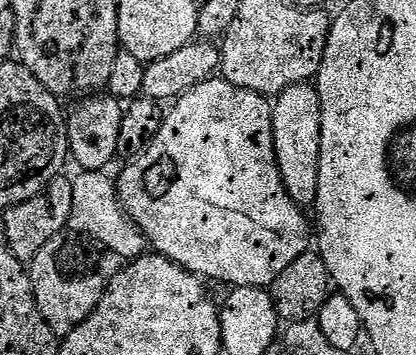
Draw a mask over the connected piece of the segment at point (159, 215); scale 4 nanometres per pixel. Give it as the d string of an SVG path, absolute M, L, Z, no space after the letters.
M222 79L202 81L193 86L188 93L183 94L166 110L161 131L157 131L157 139L147 148L140 157L134 158L123 169L123 174L117 177L117 188L119 190L119 201L123 209L135 220L145 236L148 246L160 257L167 257L177 262L182 269L189 270L197 277L211 281L224 281L227 287L244 285L245 287L264 288L293 263L302 253L308 252L310 243L313 241L313 229L307 226L303 218L304 210L289 199L289 191L285 191L285 183L281 179L281 171L275 154L275 140L273 139L273 119L271 118L272 102L268 98L253 91L245 91L241 87L233 87L233 83Z

